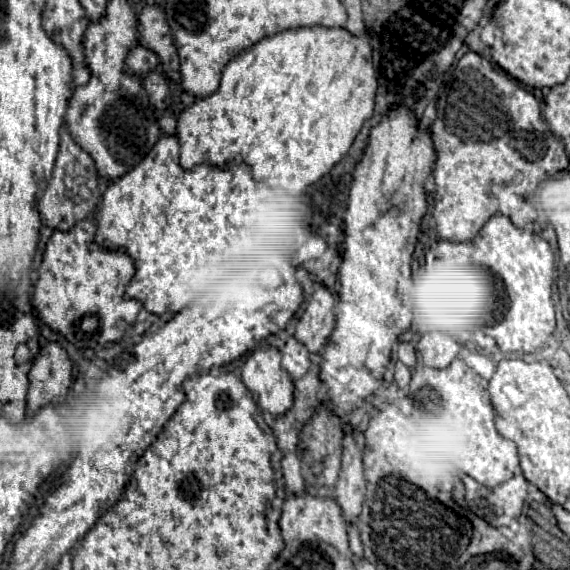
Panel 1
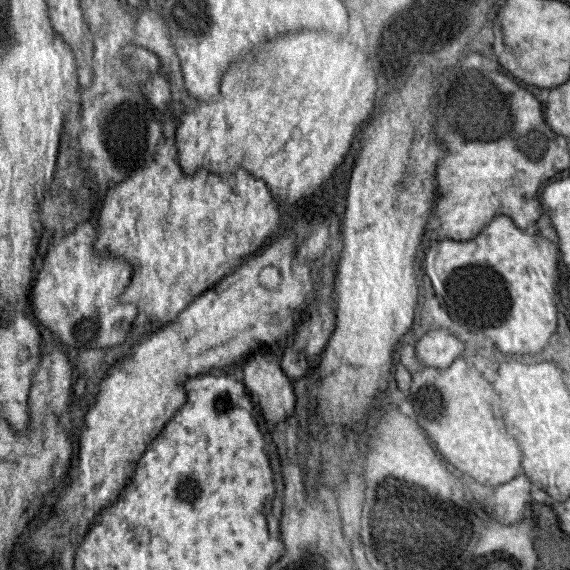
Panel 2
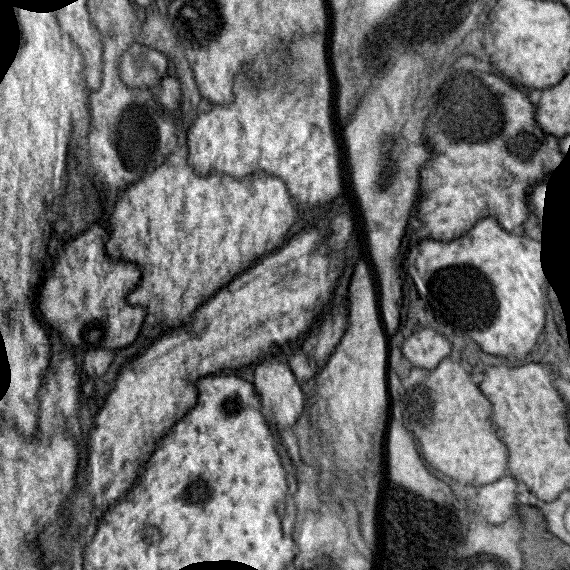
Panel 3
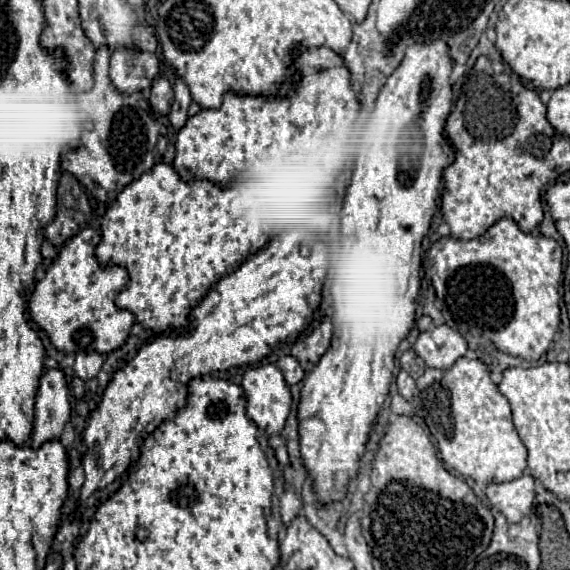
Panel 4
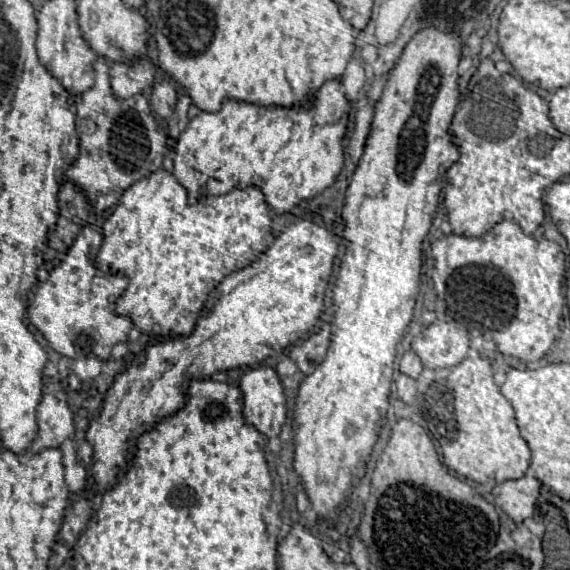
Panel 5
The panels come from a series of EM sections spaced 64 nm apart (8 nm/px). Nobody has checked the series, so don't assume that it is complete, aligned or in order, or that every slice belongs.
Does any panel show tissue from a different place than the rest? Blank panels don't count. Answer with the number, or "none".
none

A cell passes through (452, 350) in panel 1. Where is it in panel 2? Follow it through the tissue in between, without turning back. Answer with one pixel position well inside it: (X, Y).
(438, 348)

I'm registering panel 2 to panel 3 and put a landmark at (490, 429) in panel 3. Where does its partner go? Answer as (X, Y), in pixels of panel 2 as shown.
(506, 428)

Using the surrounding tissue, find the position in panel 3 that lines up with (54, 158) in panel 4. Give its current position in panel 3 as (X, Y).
(62, 157)

